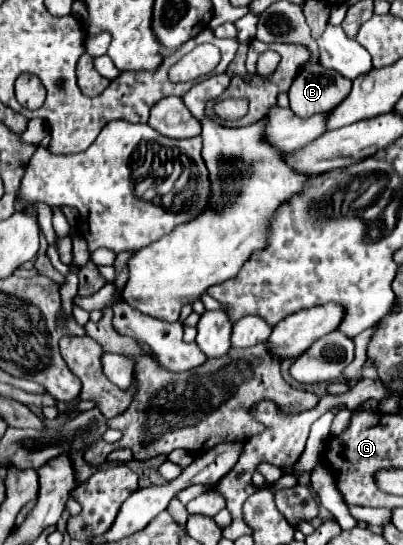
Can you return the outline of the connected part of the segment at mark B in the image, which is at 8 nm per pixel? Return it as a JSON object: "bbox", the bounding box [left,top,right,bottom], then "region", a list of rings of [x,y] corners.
{"bbox":[288,63,352,117],"region":[[[318,63],[308,65],[294,81],[288,91],[290,109],[298,117],[310,117],[334,109],[348,93],[352,81],[340,73],[322,69]]]}

